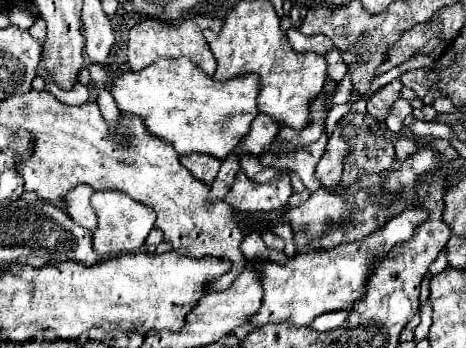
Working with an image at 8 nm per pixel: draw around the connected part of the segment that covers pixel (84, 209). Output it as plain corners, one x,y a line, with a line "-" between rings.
79,185
77,189
69,191
65,197
65,203
61,203
63,211
81,227
89,229
91,233
97,229
97,215
89,203
89,197
95,191
89,189
89,185

